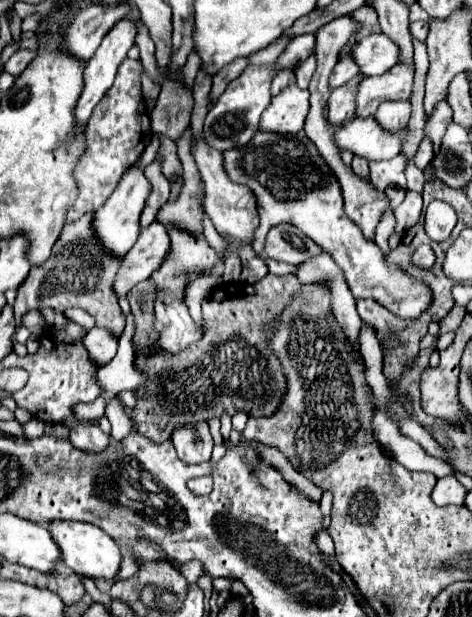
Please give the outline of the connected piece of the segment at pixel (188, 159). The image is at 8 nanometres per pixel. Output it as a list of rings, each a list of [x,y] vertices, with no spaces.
[[[188,129],[180,137],[178,157],[184,167],[184,189],[176,201],[164,203],[158,211],[158,221],[164,225],[180,225],[180,229],[188,229],[190,233],[202,233],[202,199],[204,185],[200,181],[200,173],[196,169],[194,157],[190,155],[190,135]]]

